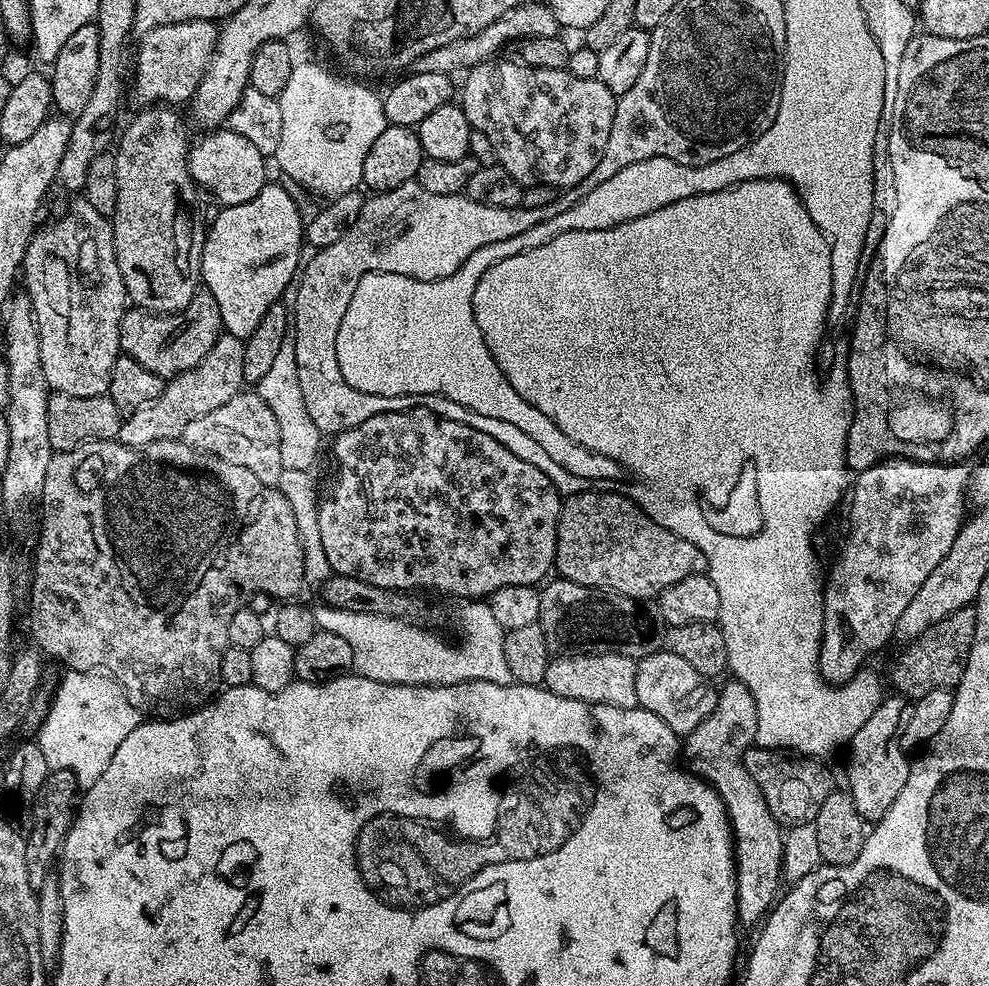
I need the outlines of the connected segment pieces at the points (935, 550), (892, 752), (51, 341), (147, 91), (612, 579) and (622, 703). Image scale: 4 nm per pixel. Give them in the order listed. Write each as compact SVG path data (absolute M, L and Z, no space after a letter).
M919 458L913 460L884 460L870 465L869 468L863 468L861 472L855 473L854 483L850 488L850 497L852 496L852 509L848 512L848 537L844 540L844 545L840 548L840 557L836 560L836 565L832 568L832 573L826 576L826 583L823 585L823 611L824 611L824 633L820 643L820 676L827 684L844 684L850 678L854 678L856 672L865 667L864 659L871 652L876 652L879 648L884 648L888 644L888 639L893 639L898 618L902 618L906 606L910 606L910 601L914 599L914 594L918 594L922 582L930 578L934 566L946 558L946 553L954 542L961 524L966 519L964 513L964 504L966 508L966 493L968 490L968 478L970 468L964 462L925 462Z
M892 694L885 698L870 714L870 719L858 734L854 734L848 752L848 785L854 806L858 806L858 814L866 822L881 820L890 810L894 798L902 794L902 786L906 786L906 778L910 767L910 756L900 744L900 736L904 732L904 721L908 719L910 704L905 697Z
M82 198L76 200L68 208L68 213L61 220L56 220L53 224L48 224L33 232L32 241L28 244L28 249L24 255L22 265L22 284L26 289L32 309L36 315L36 325L38 326L38 354L42 358L42 374L46 374L46 382L52 392L62 394L74 394L78 398L90 398L91 396L103 396L110 386L110 374L116 361L116 357L121 355L120 350L120 323L124 317L126 309L129 307L128 291L124 285L122 274L118 270L118 258L114 250L114 234L112 233L112 221L107 216L103 216L90 206Z
M190 20L182 24L159 24L154 30L139 37L140 45L136 48L136 81L130 84L130 92L136 95L140 106L156 106L163 102L168 106L187 105L192 95L198 90L206 74L212 56L216 52L218 28L211 20Z
M580 492L577 496L571 496L563 501L556 527L554 568L563 579L591 588L606 588L631 600L643 602L651 596L652 599L659 597L662 590L674 586L674 582L682 582L682 578L707 573L708 563L702 550L698 550L694 542L686 542L686 538L666 530L666 526L658 526L658 522L654 522L654 518L650 518L631 495L624 493L623 496L620 492Z
M591 652L585 656L557 655L548 661L543 687L562 698L572 698L578 702L634 708L638 705L638 690L634 690L636 666L637 661L609 652Z

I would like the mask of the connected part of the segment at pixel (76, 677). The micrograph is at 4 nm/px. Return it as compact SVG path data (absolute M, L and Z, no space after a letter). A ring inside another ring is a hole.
M71 670L63 674L56 693L51 693L48 710L38 725L40 733L34 736L34 740L39 744L49 769L65 768L74 774L77 785L86 790L102 778L102 770L110 766L114 750L122 746L130 730L140 725L142 714L109 676Z

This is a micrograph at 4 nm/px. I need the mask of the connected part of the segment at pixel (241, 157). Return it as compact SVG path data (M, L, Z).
M227 126L217 127L209 131L200 141L193 143L188 149L188 173L193 181L204 188L209 188L211 195L221 205L250 202L258 190L266 183L264 164L266 157L242 134L234 134Z

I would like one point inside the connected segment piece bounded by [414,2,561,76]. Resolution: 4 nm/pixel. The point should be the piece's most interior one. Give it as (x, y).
(527, 21)

